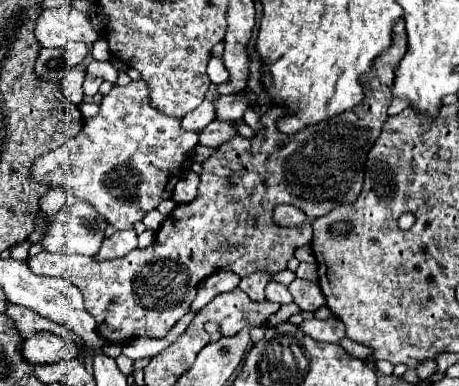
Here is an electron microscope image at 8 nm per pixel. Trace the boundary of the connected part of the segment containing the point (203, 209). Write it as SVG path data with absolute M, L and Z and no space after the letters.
M397 20L393 24L391 46L383 54L379 54L379 58L375 58L373 62L375 66L371 66L371 72L361 78L361 84L365 90L363 102L359 102L351 112L347 110L323 122L305 126L301 132L293 136L279 132L279 142L277 142L275 124L289 110L283 104L279 106L273 104L269 112L263 114L261 118L263 132L259 132L253 140L235 136L231 138L231 142L223 144L211 158L203 162L199 196L189 204L179 204L175 208L175 220L167 218L163 222L161 244L153 244L145 250L133 250L123 258L107 260L107 262L97 262L91 256L39 252L27 260L27 266L35 274L65 278L73 286L77 286L85 298L89 314L97 322L99 336L105 338L105 342L109 344L125 344L135 338L163 338L189 312L189 306L195 298L197 284L217 270L231 270L241 278L255 270L267 270L271 274L285 270L289 258L293 258L293 252L299 246L307 246L311 242L313 228L311 224L301 224L293 228L277 226L273 220L275 206L291 204L301 212L305 212L309 220L315 220L339 204L355 202L363 186L363 164L365 164L367 152L381 134L381 126L387 118L387 106L393 98L391 88L395 80L395 66L403 58L405 50L407 50L405 22Z

